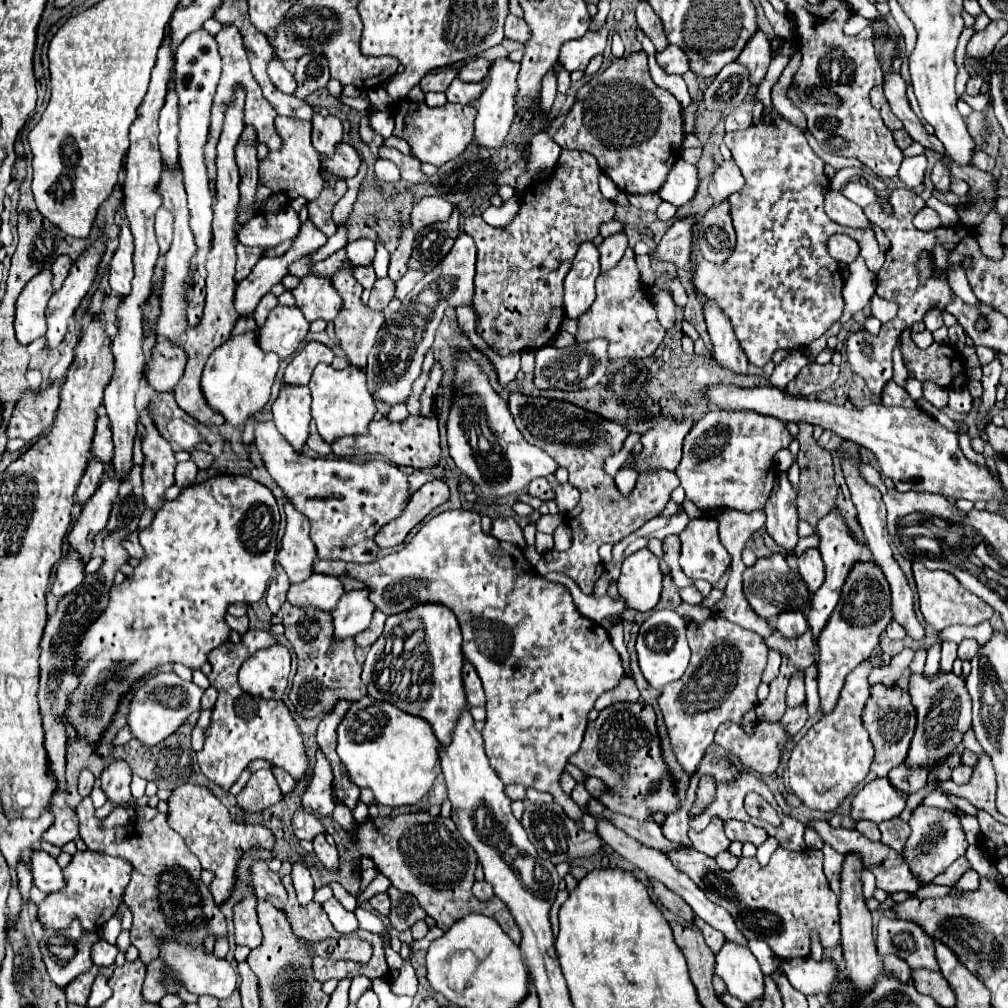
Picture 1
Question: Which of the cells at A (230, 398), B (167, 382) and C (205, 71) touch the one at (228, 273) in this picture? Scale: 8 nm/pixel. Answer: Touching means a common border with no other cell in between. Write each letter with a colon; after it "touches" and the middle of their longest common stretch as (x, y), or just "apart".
A: touches (201, 378)
B: touches (184, 367)
C: touches (211, 225)

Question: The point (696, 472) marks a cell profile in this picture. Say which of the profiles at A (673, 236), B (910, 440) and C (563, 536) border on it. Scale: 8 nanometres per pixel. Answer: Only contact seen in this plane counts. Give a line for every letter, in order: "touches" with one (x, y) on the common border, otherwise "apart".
A: apart
B: touches (750, 410)
C: apart

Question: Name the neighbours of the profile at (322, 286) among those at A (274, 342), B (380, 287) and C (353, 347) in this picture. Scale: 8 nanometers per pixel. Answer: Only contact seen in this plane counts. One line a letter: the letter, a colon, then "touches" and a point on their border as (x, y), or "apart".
A: touches (302, 312)
B: apart
C: touches (339, 297)

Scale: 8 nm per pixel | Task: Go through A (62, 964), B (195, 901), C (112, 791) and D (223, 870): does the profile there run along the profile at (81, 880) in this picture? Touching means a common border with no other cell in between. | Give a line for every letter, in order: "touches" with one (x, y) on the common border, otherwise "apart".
A: touches (69, 925)
B: touches (118, 858)
C: apart
D: apart

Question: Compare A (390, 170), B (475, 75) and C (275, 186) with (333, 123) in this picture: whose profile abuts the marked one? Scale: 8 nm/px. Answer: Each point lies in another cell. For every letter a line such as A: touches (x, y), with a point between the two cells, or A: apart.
A: apart
B: apart
C: touches (312, 143)

